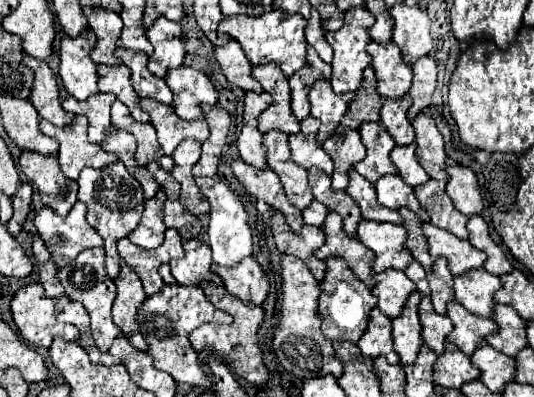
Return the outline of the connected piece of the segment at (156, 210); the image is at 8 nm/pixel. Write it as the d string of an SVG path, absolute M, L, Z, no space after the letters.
M159 190L155 198L145 202L145 210L139 226L127 236L133 244L149 250L149 248L157 248L163 242L163 234L167 230L167 226L163 224L163 202L165 202L163 190Z

